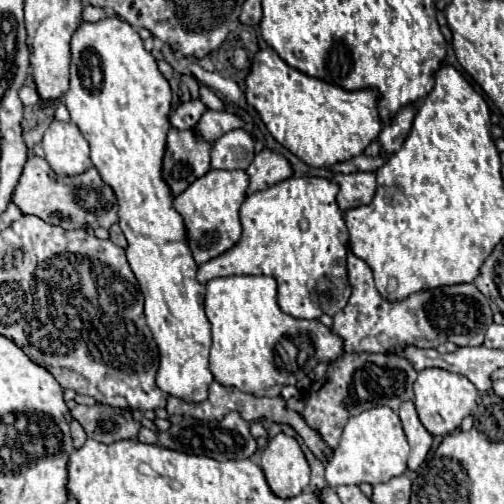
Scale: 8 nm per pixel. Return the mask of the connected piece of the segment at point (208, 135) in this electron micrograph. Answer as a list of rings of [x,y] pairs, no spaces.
[[[207,109],[205,115],[197,123],[197,131],[199,131],[199,137],[203,137],[205,141],[217,141],[221,135],[225,135],[233,129],[239,129],[243,125],[245,125],[243,119],[235,113]]]

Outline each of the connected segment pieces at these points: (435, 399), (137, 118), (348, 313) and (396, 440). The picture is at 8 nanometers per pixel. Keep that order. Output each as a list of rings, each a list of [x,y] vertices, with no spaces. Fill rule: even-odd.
[[[423,369],[415,381],[415,407],[419,421],[431,435],[445,435],[455,431],[461,421],[473,413],[477,405],[477,387],[463,375],[445,369]]]
[[[109,17],[97,23],[81,23],[71,39],[71,85],[65,93],[63,101],[69,109],[71,121],[79,127],[83,137],[91,147],[91,163],[99,171],[105,185],[109,185],[117,197],[119,205],[119,227],[127,239],[127,261],[131,271],[139,281],[139,289],[145,297],[145,317],[147,325],[153,333],[153,339],[161,353],[161,363],[157,371],[159,389],[167,391],[173,397],[181,397],[183,401],[205,401],[207,387],[213,381],[209,369],[209,349],[211,349],[211,325],[205,315],[205,285],[197,281],[197,263],[193,253],[189,251],[189,243],[185,243],[185,223],[181,223],[181,215],[173,211],[173,193],[167,181],[163,179],[163,157],[171,111],[171,87],[169,81],[157,69],[155,57],[145,51],[139,33],[123,19]],[[81,71],[101,71],[103,81],[101,87],[81,89]]]
[[[351,251],[347,253],[347,269],[353,295],[349,303],[333,317],[331,329],[345,341],[345,349],[349,353],[389,353],[405,345],[435,349],[445,341],[451,341],[457,347],[483,345],[485,331],[489,323],[493,323],[493,311],[489,299],[485,299],[485,295],[481,295],[481,291],[477,291],[475,285],[461,283],[451,287],[419,291],[401,303],[389,303],[377,293],[373,273],[367,267],[367,263],[357,259]]]
[[[373,407],[347,421],[341,435],[341,443],[333,453],[333,459],[325,465],[325,479],[329,487],[385,483],[407,471],[407,457],[409,443],[401,427],[399,415],[389,407]]]

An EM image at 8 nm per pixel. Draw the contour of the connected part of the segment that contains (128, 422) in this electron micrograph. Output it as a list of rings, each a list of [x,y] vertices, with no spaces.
[[[75,405],[71,411],[73,419],[81,423],[87,437],[101,443],[115,443],[121,439],[135,439],[143,427],[133,419],[131,409],[109,407],[109,405]]]

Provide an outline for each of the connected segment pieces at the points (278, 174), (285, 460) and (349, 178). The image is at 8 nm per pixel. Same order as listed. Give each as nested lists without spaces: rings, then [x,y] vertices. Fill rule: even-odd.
[[[263,149],[261,153],[255,155],[247,173],[251,177],[247,193],[251,195],[251,193],[267,189],[283,179],[289,179],[293,173],[293,167],[281,153],[275,153],[271,149]]]
[[[279,433],[261,453],[259,461],[271,491],[277,497],[291,499],[301,495],[309,485],[309,465],[293,437]]]
[[[361,171],[349,173],[349,175],[335,173],[333,181],[339,185],[337,203],[343,211],[369,205],[375,197],[375,189],[377,189],[375,173],[361,173]]]

